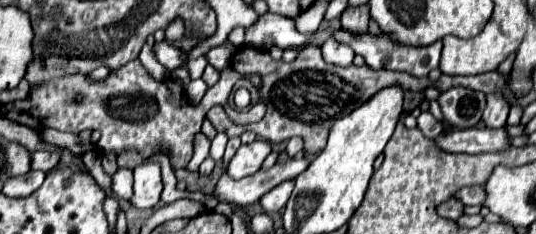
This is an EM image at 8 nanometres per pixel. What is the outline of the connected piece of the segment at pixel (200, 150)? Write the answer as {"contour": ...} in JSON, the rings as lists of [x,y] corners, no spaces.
{"contour":[[[199,133],[199,135],[197,135],[197,145],[195,145],[193,159],[191,159],[191,161],[185,165],[185,169],[195,173],[207,155],[209,155],[209,139],[207,139],[203,133]]]}

